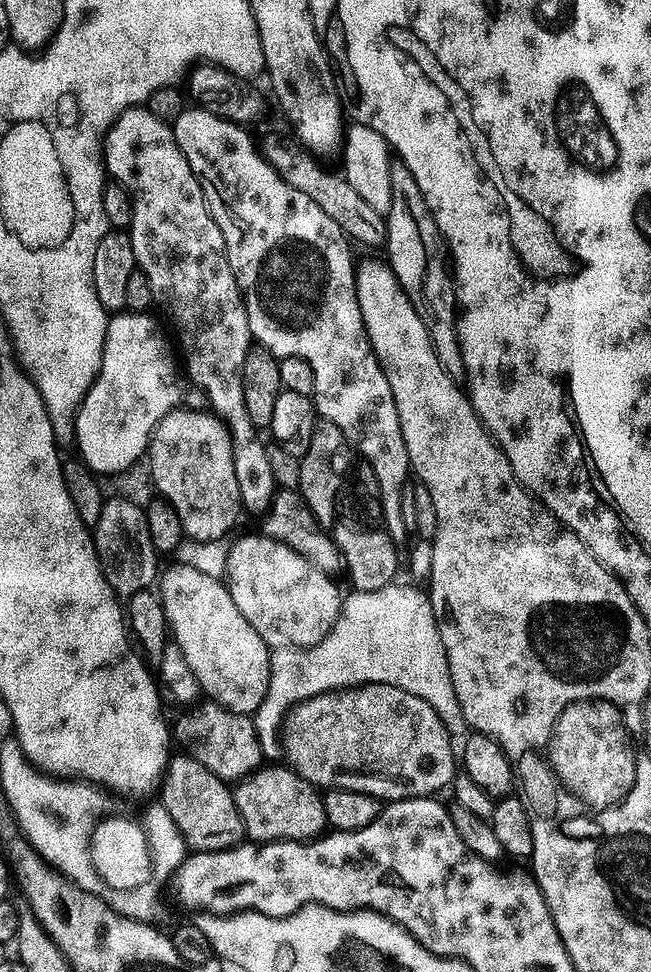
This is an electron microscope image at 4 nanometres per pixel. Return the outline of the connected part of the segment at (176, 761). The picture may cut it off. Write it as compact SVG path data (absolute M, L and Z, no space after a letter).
M187 754L173 755L169 759L168 767L158 785L158 800L164 804L166 813L172 819L172 824L177 827L184 843L192 852L221 852L227 848L234 848L245 839L244 823L238 814L236 803L232 798L233 789L225 781L206 770L202 762L198 762Z

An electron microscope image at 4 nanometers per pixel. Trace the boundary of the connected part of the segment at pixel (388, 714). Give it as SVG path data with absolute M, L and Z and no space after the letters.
M362 684L358 688L341 688L339 692L327 692L322 696L315 696L310 700L292 709L287 726L282 732L282 748L288 752L287 763L293 772L297 772L306 782L316 785L317 789L327 790L329 788L345 788L346 790L358 790L362 794L370 794L381 802L391 802L394 800L413 800L419 796L435 797L436 792L440 792L452 780L452 775L458 772L458 756L452 753L454 741L448 735L443 722L438 718L438 714L422 698L402 690L398 686L389 684Z

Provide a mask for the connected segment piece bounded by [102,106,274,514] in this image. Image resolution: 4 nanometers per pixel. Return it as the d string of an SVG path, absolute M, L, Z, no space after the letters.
M146 106L127 108L108 127L102 137L102 164L107 175L120 184L132 200L130 235L135 267L150 286L153 305L157 309L160 307L161 314L176 331L174 344L183 371L185 368L189 378L204 391L205 398L212 403L211 411L224 422L228 435L232 437L232 458L234 474L238 478L240 503L247 511L249 508L252 512L262 514L271 503L274 483L266 458L265 441L260 441L261 433L250 422L246 414L246 402L242 398L244 363L254 341L248 325L244 296L234 278L234 270L230 270L222 230L218 230L218 222L214 222L210 214L202 186L194 170L190 170L190 162L186 162L182 150L178 150L170 125L154 118Z

